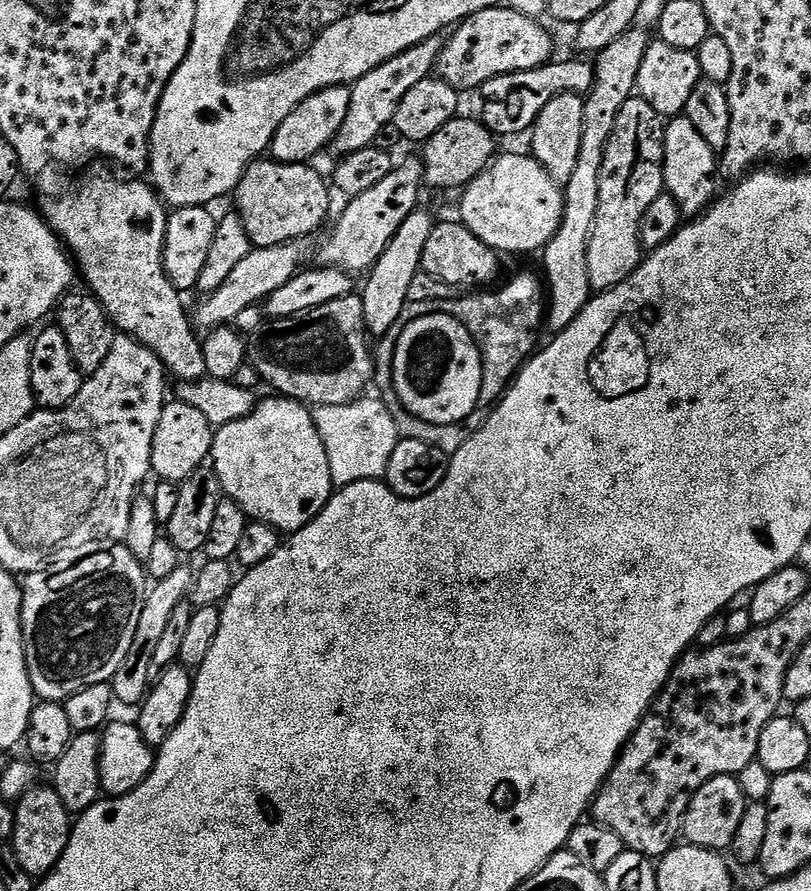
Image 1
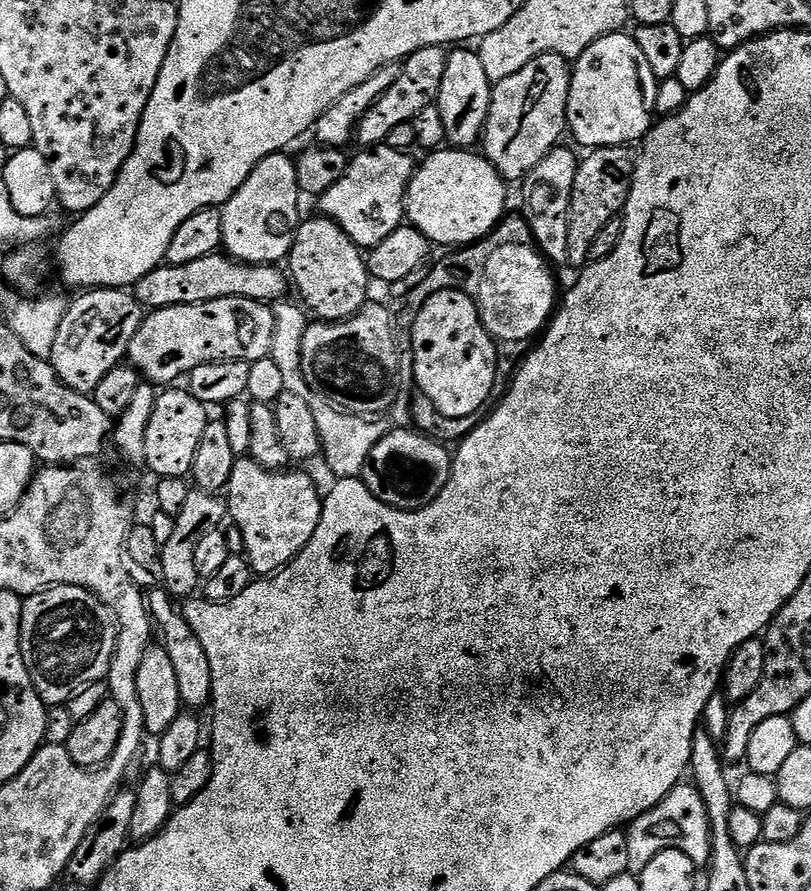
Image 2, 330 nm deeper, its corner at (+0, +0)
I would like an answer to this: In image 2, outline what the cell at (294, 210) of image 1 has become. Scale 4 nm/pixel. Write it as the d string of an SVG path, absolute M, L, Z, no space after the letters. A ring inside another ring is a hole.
M316 214L313 220L305 219L301 223L286 268L295 291L296 288L300 291L303 307L317 321L349 320L369 303L370 277L365 253L345 234L342 226L323 214Z

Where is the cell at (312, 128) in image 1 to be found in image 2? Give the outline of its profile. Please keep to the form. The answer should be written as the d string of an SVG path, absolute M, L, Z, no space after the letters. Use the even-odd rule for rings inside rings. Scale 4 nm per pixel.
M287 151L275 152L254 166L250 178L222 205L222 248L233 260L249 266L287 261L301 226L298 170Z

